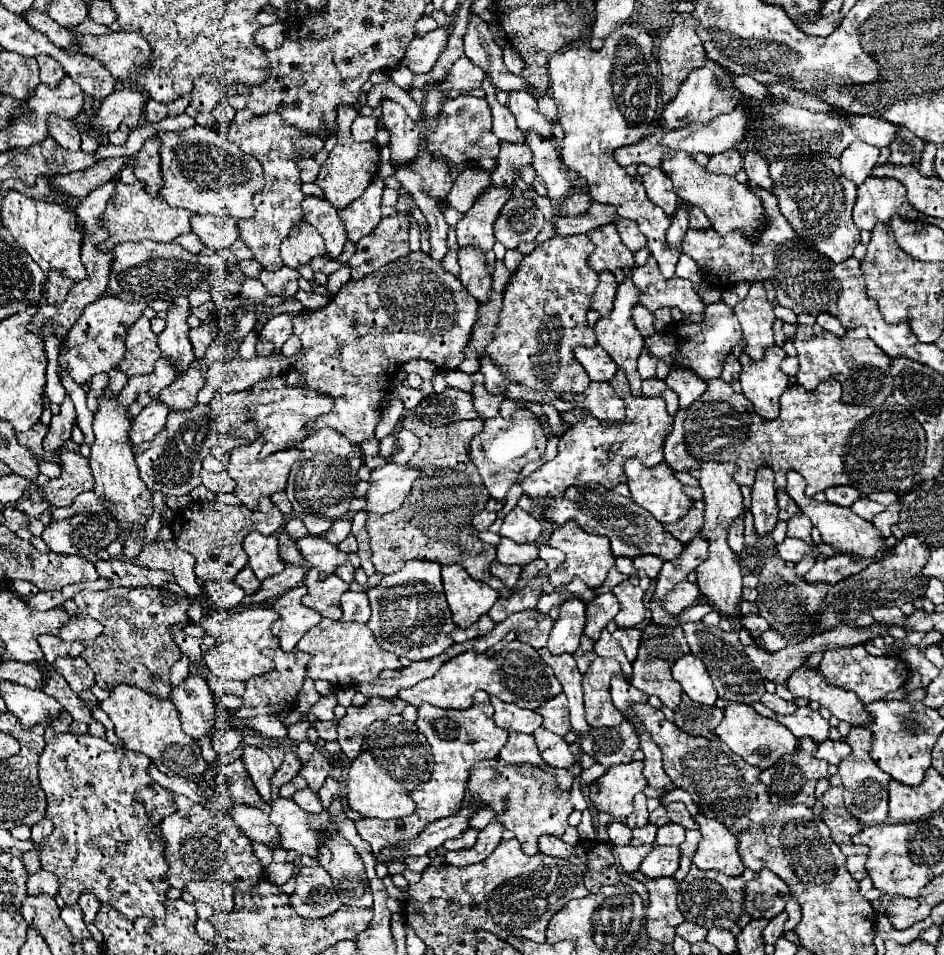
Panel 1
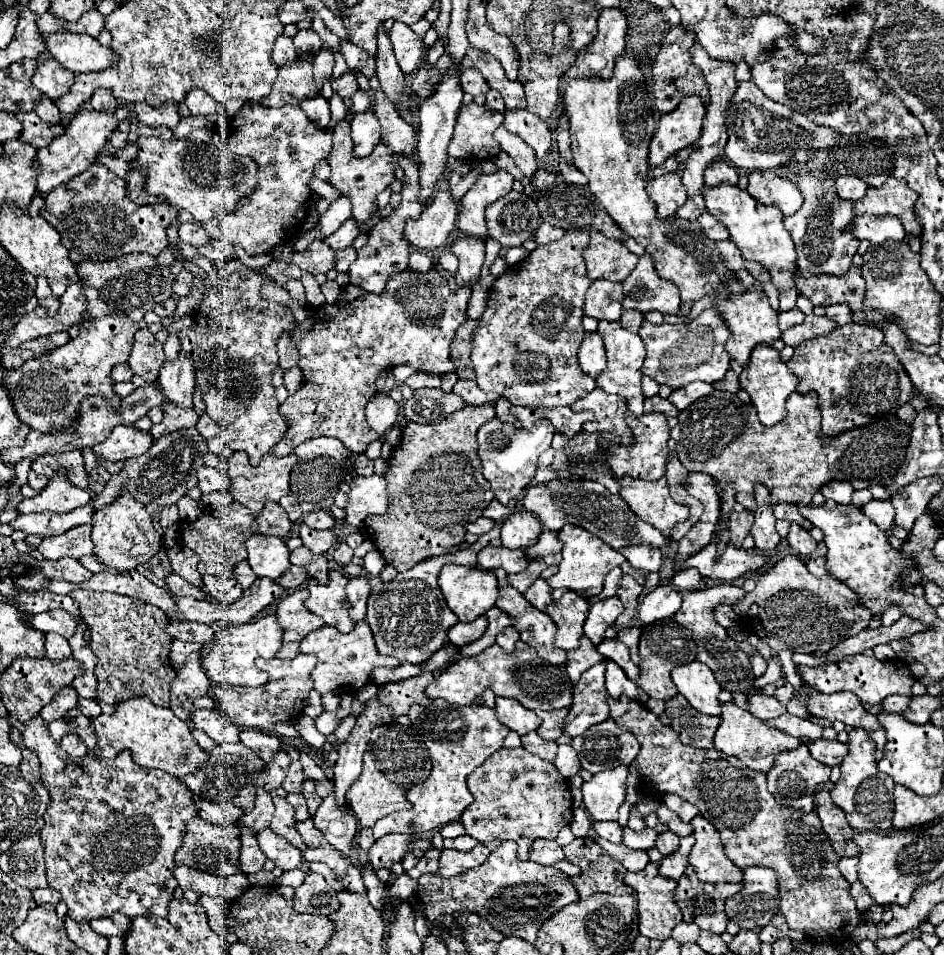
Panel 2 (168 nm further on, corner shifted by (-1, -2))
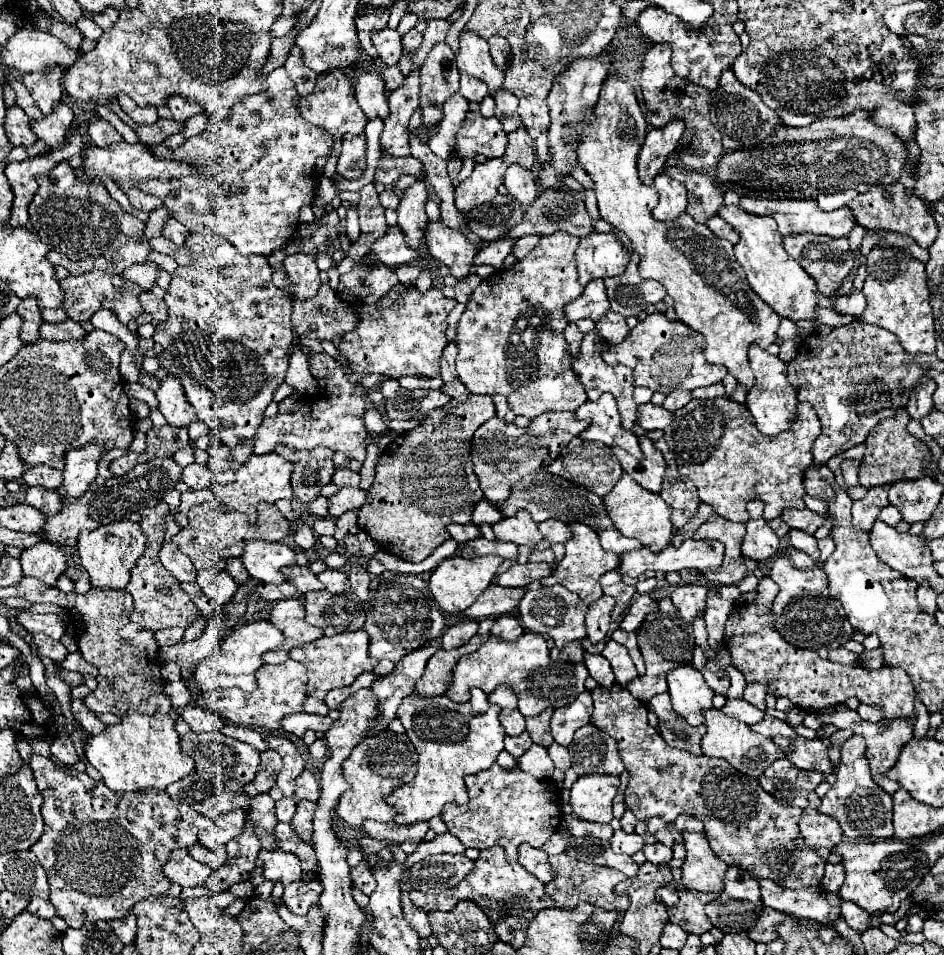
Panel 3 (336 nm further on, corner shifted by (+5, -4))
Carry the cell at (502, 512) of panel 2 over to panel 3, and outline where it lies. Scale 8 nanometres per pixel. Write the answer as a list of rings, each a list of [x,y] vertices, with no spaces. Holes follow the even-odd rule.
[[[482,500],[480,504],[476,504],[472,514],[474,524],[494,524],[498,520],[502,520],[502,512],[498,510],[496,504],[492,504],[490,500]]]

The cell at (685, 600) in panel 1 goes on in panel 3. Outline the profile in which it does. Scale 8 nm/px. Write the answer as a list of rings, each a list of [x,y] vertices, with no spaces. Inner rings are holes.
[[[642,594],[642,596],[638,596],[638,598],[632,602],[632,606],[630,606],[626,618],[622,620],[620,628],[626,630],[626,632],[634,632],[634,630],[638,630],[640,624],[644,622],[644,618],[646,618],[648,614],[656,612],[656,610],[658,610],[658,602],[656,602],[652,596]]]

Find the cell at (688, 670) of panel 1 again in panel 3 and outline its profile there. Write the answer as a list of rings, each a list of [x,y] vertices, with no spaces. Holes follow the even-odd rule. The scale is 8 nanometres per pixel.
[[[680,666],[668,672],[668,692],[674,710],[684,716],[688,724],[704,724],[704,710],[712,708],[714,692],[706,684],[700,670],[694,666]]]

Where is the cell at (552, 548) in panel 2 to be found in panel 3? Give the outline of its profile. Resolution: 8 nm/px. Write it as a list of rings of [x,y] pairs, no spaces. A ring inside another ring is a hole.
[[[548,520],[548,522],[540,522],[538,524],[540,534],[544,536],[544,540],[552,546],[552,544],[566,544],[570,532],[568,532],[568,524],[564,522],[556,522],[556,520]]]

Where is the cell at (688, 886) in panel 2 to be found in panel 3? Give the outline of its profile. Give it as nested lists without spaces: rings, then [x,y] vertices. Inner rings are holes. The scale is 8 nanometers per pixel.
[[[672,870],[672,882],[656,892],[658,900],[666,904],[670,922],[682,926],[690,934],[704,934],[710,932],[712,922],[704,912],[704,906],[718,898],[718,894],[708,892],[696,892],[688,890],[682,884],[682,870]]]

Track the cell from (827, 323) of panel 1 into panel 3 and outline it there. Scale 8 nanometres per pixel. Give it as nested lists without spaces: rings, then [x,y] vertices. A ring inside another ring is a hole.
[[[862,292],[848,294],[848,296],[840,296],[834,302],[834,310],[836,312],[846,314],[846,316],[854,316],[854,318],[858,318],[860,312],[864,312],[864,308],[866,308],[866,300],[864,300],[864,294]]]

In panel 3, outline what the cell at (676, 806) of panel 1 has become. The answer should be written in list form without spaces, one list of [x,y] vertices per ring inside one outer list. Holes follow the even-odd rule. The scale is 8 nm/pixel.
[[[654,816],[652,820],[648,820],[648,830],[656,836],[658,842],[662,842],[662,844],[666,844],[666,846],[672,848],[674,836],[670,832],[670,824],[668,822],[664,822],[660,816]]]

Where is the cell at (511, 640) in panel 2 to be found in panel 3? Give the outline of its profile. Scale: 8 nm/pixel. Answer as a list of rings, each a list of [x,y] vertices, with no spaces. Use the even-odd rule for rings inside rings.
[[[500,616],[492,626],[492,634],[498,638],[502,636],[502,640],[516,640],[522,632],[524,628],[516,616]]]

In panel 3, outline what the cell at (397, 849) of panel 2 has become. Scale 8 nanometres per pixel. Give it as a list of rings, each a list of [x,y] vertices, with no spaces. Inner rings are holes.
[[[362,860],[356,868],[352,868],[352,882],[354,882],[354,886],[358,886],[364,894],[370,894],[376,886],[376,880],[374,880],[374,876],[372,876],[372,870],[370,870],[370,862],[368,860]]]

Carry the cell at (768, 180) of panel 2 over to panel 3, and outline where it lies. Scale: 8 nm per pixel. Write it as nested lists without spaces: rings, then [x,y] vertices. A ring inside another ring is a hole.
[[[742,196],[740,198],[740,208],[746,212],[754,214],[770,214],[778,222],[778,230],[782,236],[788,234],[800,234],[800,232],[812,232],[812,234],[824,234],[832,238],[848,238],[852,228],[858,224],[854,218],[854,212],[844,206],[834,212],[822,212],[816,204],[816,198],[804,198],[804,200],[768,200],[768,198],[752,198],[752,196]]]

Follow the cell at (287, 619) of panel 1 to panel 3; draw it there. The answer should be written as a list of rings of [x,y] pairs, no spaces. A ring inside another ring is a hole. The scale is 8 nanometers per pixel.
[[[286,598],[286,600],[276,602],[270,612],[270,622],[284,634],[284,640],[280,648],[264,654],[266,664],[286,662],[290,648],[308,644],[322,636],[320,628],[304,620],[304,606],[302,606],[302,600],[298,598]]]

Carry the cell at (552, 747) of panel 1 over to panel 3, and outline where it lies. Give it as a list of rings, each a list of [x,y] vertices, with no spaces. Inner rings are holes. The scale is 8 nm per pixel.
[[[522,732],[520,736],[506,736],[506,740],[504,740],[504,748],[514,758],[520,758],[530,746],[532,746],[532,738],[528,736],[528,732]]]

